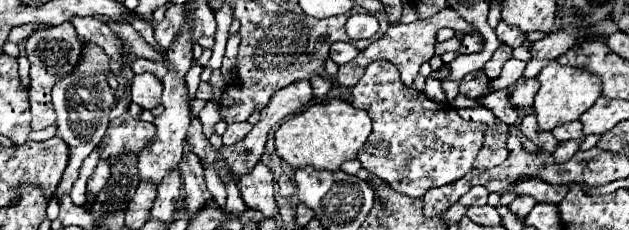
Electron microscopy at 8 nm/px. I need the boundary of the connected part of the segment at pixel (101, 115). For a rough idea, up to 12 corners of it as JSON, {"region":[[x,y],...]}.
{"region":[[87,42],[79,66],[53,88],[57,136],[69,144],[57,196],[81,162],[115,106],[109,60]]}

